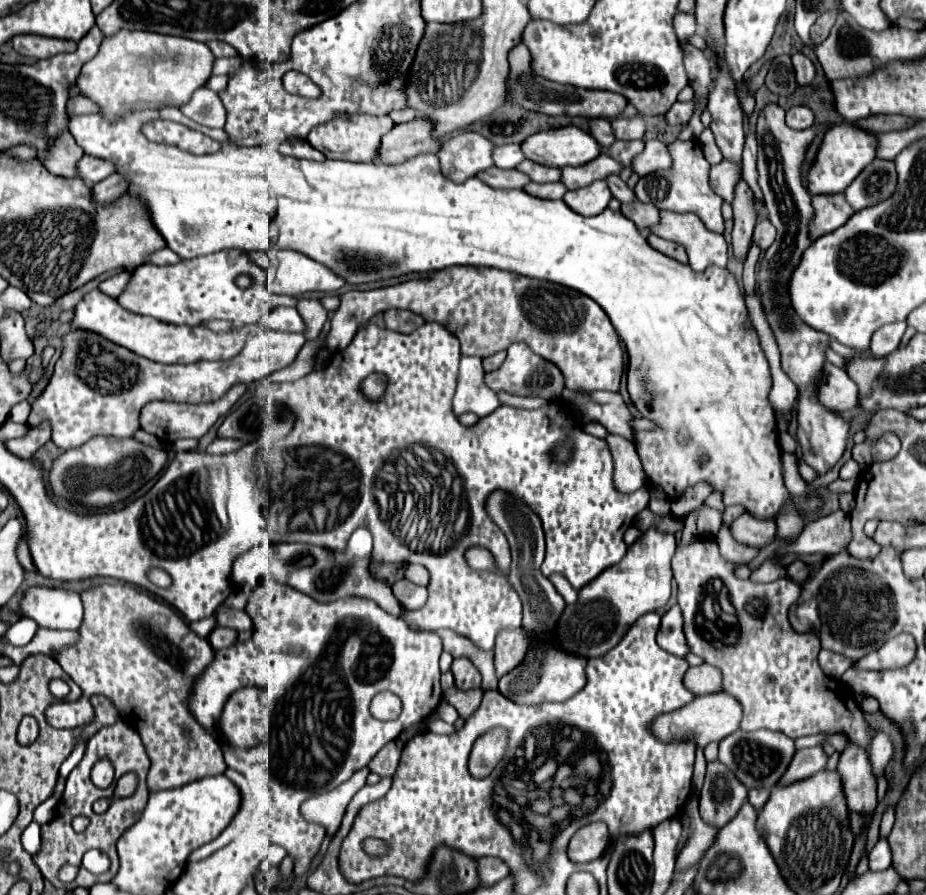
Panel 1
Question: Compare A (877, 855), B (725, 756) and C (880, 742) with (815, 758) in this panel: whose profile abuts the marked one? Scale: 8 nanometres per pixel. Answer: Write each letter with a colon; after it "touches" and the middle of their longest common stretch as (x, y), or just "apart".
A: apart
B: touches (787, 767)
C: apart

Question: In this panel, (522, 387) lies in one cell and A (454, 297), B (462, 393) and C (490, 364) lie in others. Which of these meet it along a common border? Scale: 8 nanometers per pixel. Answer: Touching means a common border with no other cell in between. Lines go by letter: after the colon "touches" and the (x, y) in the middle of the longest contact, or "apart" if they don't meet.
A: touches (542, 357)
B: touches (486, 384)
C: touches (501, 365)

